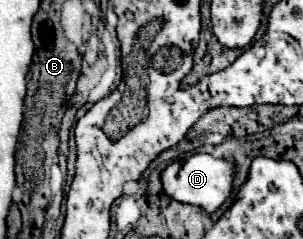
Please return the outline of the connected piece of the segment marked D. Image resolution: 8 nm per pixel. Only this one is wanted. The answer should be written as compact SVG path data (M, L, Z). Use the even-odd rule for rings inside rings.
M206 153L190 155L182 163L174 161L160 173L162 191L168 197L172 197L174 201L180 201L180 203L196 205L196 207L204 209L206 213L214 213L228 199L228 195L232 191L232 177L234 177L232 163L212 157L212 155L206 155Z

